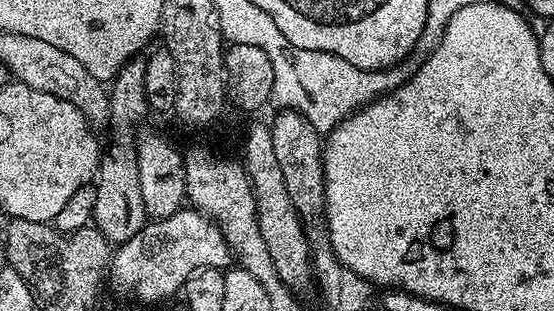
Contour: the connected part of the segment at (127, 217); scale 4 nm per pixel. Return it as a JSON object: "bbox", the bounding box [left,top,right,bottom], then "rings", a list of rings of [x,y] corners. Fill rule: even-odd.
{"bbox":[93,56,149,244],"rings":[[[136,56],[120,68],[119,74],[110,83],[111,121],[110,129],[120,134],[119,142],[123,146],[115,146],[106,151],[100,161],[94,186],[97,192],[97,202],[93,225],[107,237],[108,242],[118,244],[137,236],[141,228],[147,225],[149,219],[145,212],[145,200],[141,200],[141,180],[139,179],[139,156],[130,138],[135,122],[149,114],[147,92],[145,90],[145,72],[147,64],[142,57]],[[131,142],[131,146],[129,145]]]}

